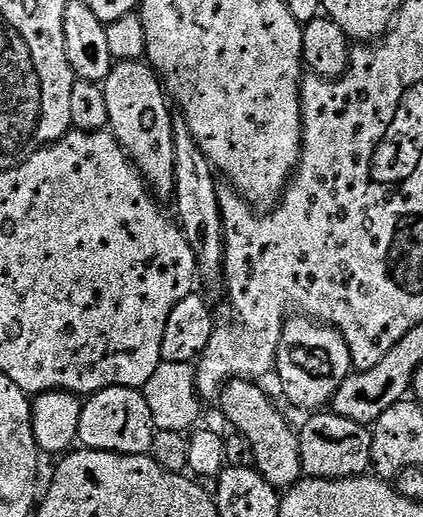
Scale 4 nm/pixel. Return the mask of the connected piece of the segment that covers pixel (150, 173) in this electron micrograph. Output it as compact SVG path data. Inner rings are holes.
M121 60L113 63L112 73L102 83L106 94L106 107L110 109L108 128L112 135L132 159L153 193L160 198L171 197L176 190L176 147L172 133L174 112L164 86L160 83L160 77L152 69L152 65L144 60Z

